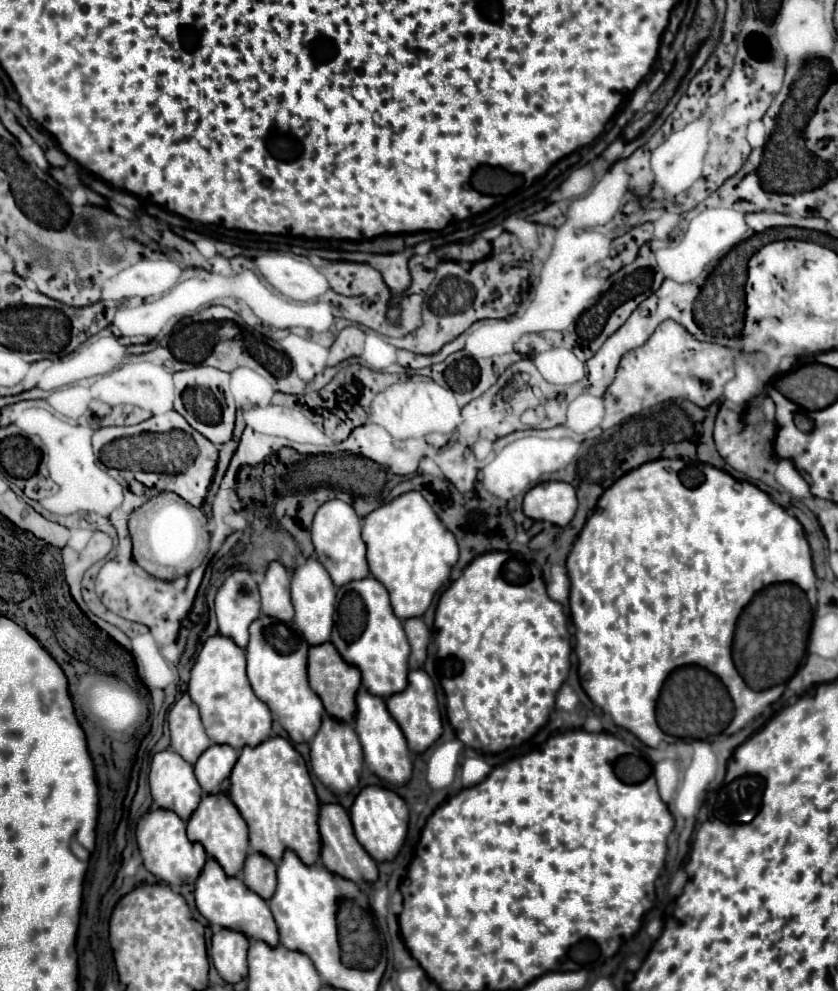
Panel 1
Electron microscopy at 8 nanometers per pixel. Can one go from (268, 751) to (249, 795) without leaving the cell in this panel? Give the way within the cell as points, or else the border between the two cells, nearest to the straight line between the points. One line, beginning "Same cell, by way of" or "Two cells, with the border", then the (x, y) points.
Same cell, by way of (258, 776)

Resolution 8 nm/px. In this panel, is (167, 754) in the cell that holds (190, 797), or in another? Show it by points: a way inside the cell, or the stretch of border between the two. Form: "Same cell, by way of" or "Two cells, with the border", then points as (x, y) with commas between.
Same cell, by way of (184, 796)

